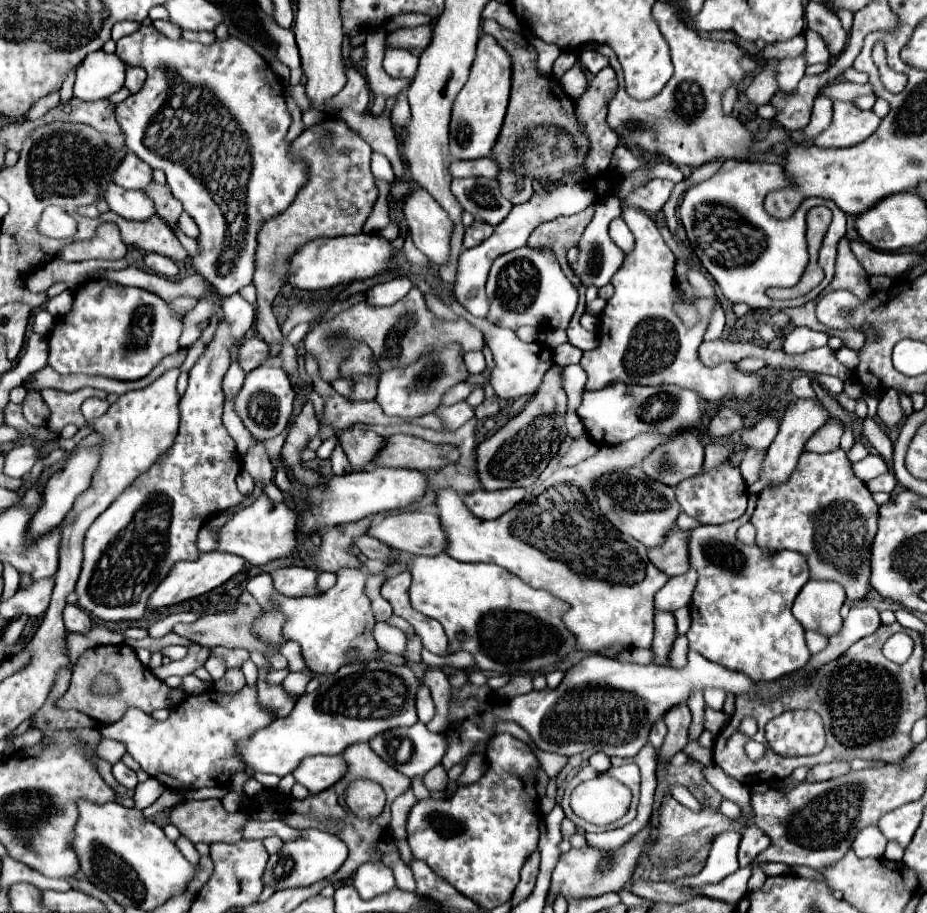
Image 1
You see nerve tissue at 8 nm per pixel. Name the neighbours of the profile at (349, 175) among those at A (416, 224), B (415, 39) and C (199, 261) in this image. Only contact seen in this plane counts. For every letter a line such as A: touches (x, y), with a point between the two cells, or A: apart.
A: apart
B: apart
C: touches (281, 211)

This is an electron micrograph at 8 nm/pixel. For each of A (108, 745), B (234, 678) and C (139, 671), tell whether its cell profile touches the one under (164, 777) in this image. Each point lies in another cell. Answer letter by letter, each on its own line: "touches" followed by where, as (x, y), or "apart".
A: touches (117, 739)
B: touches (230, 692)
C: touches (129, 709)

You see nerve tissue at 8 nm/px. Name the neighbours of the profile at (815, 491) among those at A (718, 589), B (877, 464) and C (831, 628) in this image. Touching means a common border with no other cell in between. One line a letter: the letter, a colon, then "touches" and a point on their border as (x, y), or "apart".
A: touches (788, 549)
B: touches (856, 474)
C: touches (833, 581)

